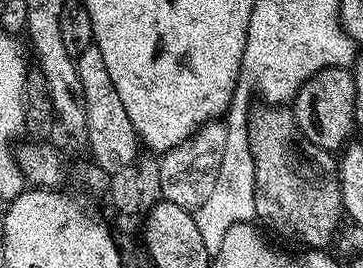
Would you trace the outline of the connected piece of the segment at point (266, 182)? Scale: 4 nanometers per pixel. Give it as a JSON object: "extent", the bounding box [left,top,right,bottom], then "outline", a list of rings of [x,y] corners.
{"extent":[247,110,345,248],"outline":[[[263,110],[267,111],[259,111],[256,115],[254,112],[247,124],[255,174],[255,219],[271,223],[272,229],[279,235],[296,235],[301,242],[308,243],[308,248],[326,248],[326,243],[334,237],[339,227],[339,218],[345,215],[336,156],[303,136],[294,110]]]}

